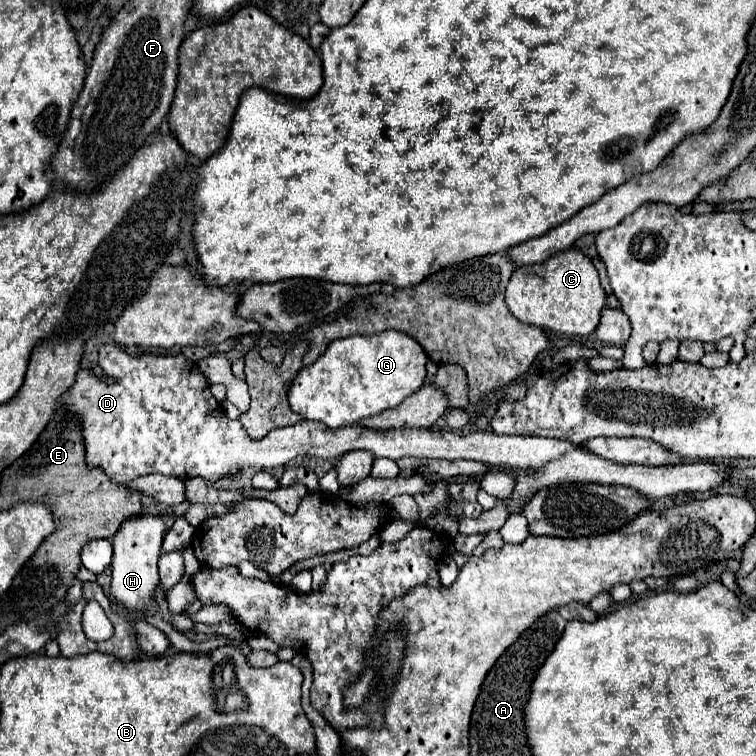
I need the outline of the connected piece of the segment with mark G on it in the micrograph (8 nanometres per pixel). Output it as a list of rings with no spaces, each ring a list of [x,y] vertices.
[[[384,330],[374,336],[348,336],[336,342],[330,342],[326,352],[310,366],[304,366],[298,376],[294,378],[294,384],[288,394],[288,402],[296,414],[300,414],[304,420],[316,420],[330,428],[342,428],[352,426],[360,418],[374,416],[386,408],[398,406],[404,398],[420,390],[420,386],[426,382],[426,352],[416,342],[416,338],[408,336],[406,332],[396,330]]]

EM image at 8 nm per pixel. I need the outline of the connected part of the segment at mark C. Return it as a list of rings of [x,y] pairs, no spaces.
[[[570,248],[552,256],[548,262],[516,268],[506,286],[506,304],[524,324],[568,336],[588,336],[596,330],[600,312],[606,308],[606,292],[600,286],[598,272],[590,258],[576,248]]]

